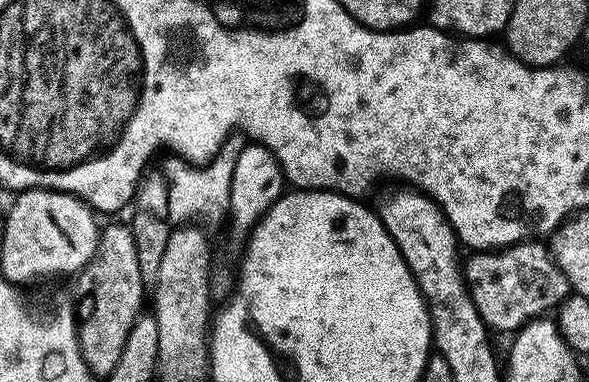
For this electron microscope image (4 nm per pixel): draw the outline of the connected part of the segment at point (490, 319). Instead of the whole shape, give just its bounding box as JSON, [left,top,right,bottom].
[463,240,571,334]

